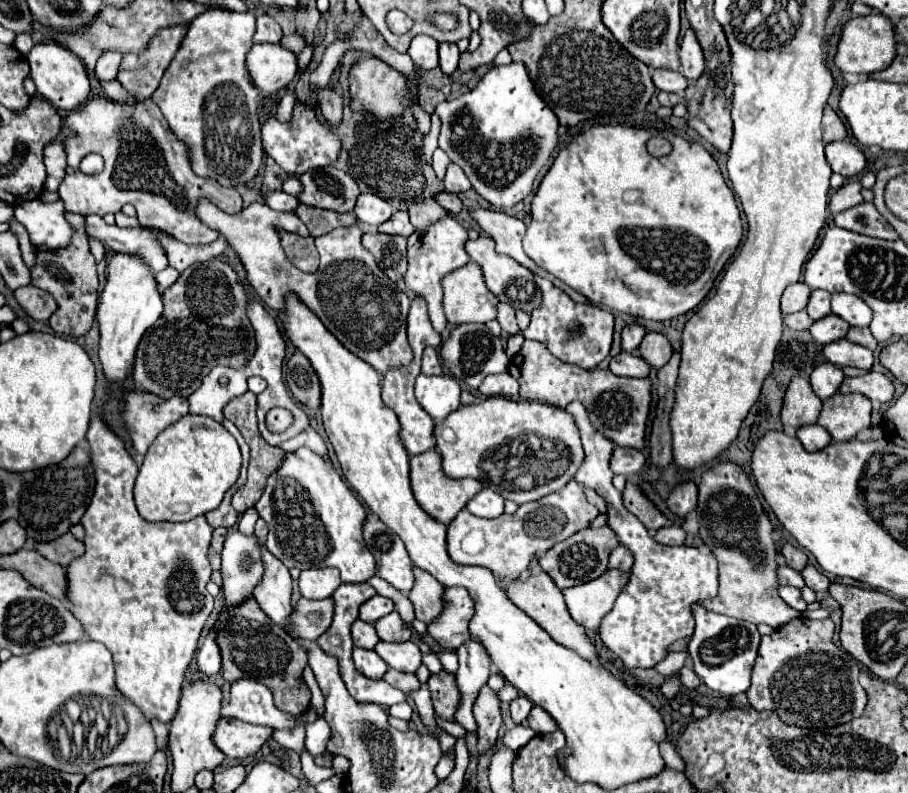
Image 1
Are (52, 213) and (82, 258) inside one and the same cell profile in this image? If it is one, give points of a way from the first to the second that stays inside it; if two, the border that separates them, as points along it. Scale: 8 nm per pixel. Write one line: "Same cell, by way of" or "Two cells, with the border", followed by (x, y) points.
Two cells, with the border (34, 250), (59, 250), (68, 246), (71, 242), (73, 230), (65, 219), (65, 211)

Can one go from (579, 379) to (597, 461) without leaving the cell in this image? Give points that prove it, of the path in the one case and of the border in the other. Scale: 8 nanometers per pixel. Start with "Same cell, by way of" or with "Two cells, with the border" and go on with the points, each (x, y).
Two cells, with the border (566, 409), (568, 404), (575, 401), (584, 405), (590, 424), (615, 445)

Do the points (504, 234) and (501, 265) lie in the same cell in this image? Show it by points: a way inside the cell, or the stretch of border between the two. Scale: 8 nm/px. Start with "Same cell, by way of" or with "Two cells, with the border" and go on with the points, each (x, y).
Two cells, with the border (482, 233), (493, 238), (493, 241), (496, 242), (496, 250), (500, 254), (513, 258), (518, 264), (528, 268), (533, 274)

